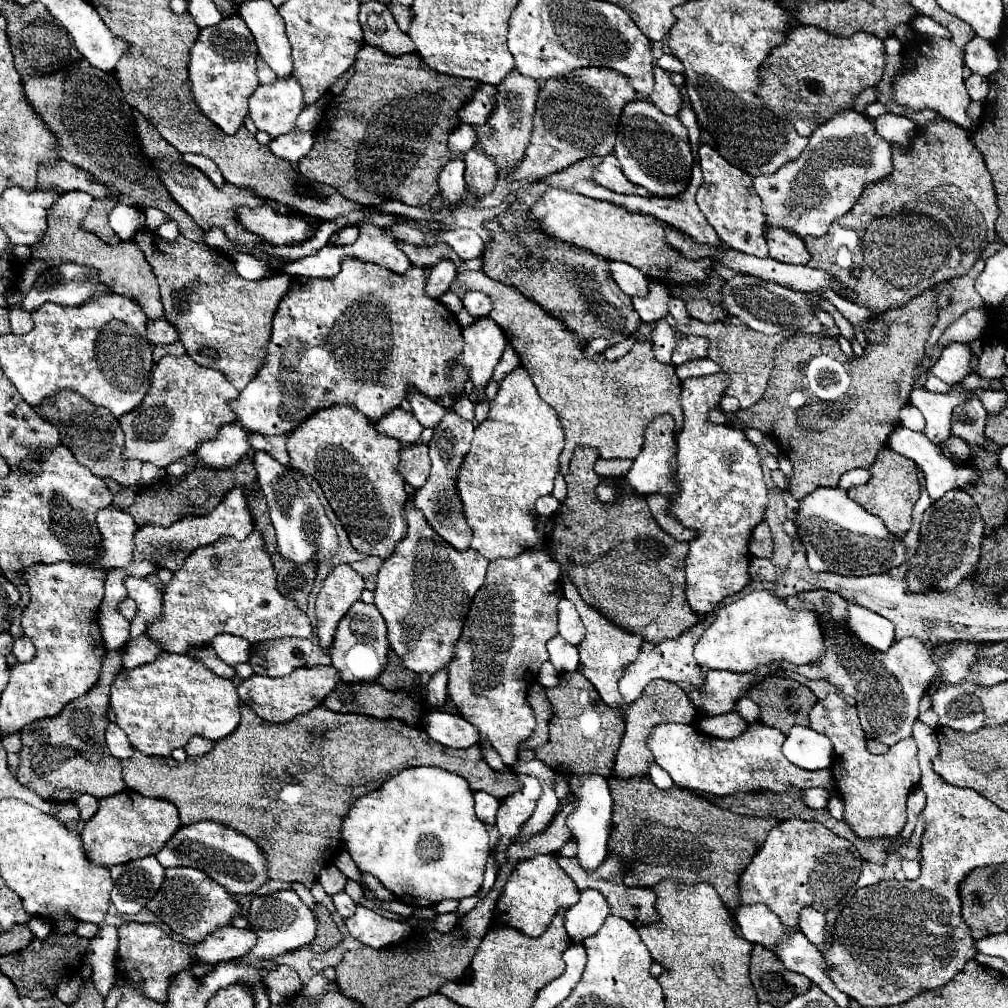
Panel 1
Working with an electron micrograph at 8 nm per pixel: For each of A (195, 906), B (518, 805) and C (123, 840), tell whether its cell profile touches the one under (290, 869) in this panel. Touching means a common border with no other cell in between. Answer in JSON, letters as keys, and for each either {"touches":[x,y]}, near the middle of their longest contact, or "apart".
{"A":"apart","B":{"touches":[517,790]},"C":{"touches":[159,798]}}

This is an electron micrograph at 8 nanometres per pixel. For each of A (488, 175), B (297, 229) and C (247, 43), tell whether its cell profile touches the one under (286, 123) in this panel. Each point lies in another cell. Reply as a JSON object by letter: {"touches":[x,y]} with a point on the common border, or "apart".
{"A":"apart","B":"apart","C":{"touches":[249,99]}}

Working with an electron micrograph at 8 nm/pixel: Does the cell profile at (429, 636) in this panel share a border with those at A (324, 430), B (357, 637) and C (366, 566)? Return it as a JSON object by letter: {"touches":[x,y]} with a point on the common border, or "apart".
{"A":{"touches":[405,532]},"B":{"touches":[385,623]},"C":{"touches":[376,575]}}

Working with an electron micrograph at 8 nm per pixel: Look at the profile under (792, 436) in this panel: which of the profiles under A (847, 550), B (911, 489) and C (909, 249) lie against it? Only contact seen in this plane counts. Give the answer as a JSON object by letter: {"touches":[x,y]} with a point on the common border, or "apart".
{"A":{"touches":[818,488]},"B":{"touches":[877,454]},"C":{"touches":[910,299]}}

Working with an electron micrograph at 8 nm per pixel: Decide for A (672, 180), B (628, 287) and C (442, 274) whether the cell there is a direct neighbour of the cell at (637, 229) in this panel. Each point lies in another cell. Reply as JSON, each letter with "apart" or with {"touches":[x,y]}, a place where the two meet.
{"A":"apart","B":{"touches":[632,266]},"C":"apart"}

